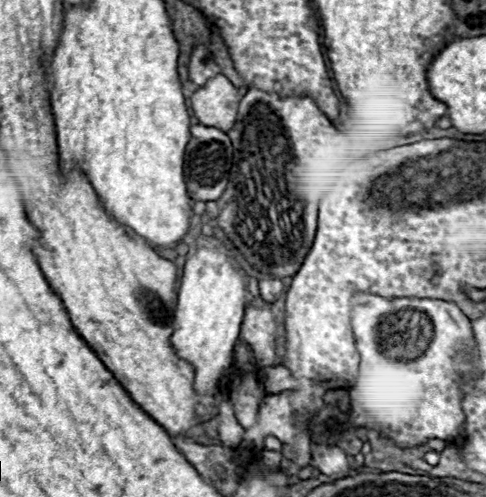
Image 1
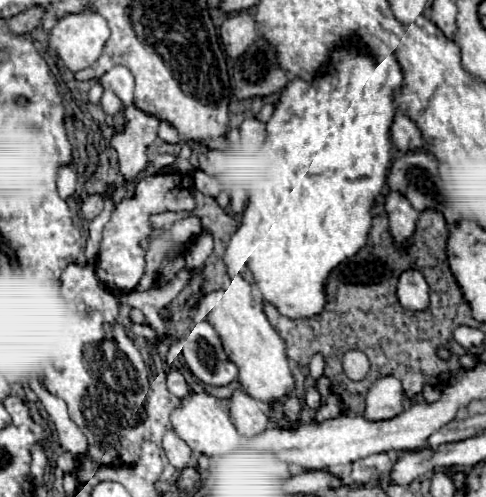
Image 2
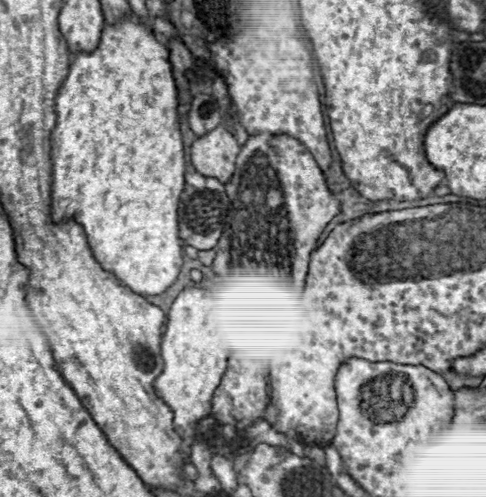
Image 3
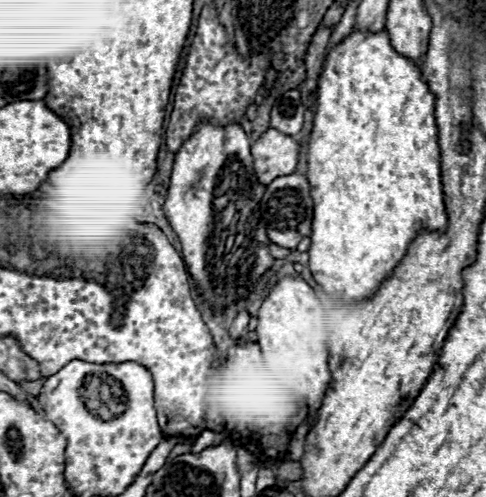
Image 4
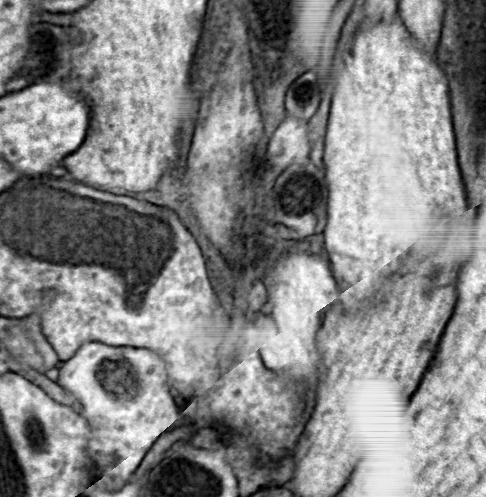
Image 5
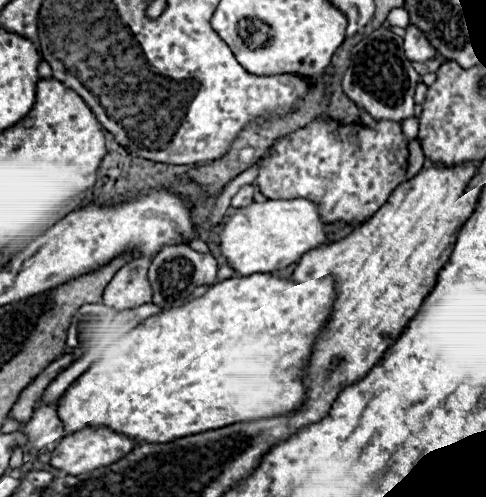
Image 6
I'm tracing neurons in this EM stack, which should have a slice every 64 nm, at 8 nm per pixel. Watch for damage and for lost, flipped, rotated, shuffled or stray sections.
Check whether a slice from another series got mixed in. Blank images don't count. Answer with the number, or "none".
2

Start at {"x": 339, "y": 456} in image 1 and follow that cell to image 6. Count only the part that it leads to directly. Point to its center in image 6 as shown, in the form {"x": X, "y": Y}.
{"x": 417, "y": 47}

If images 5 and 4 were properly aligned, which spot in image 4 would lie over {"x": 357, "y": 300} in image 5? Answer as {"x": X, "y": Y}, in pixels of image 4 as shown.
{"x": 361, "y": 305}

